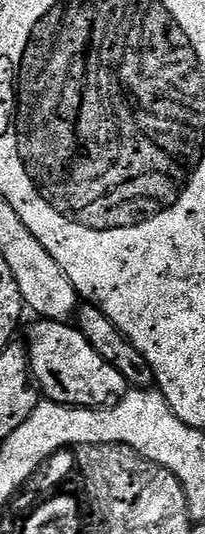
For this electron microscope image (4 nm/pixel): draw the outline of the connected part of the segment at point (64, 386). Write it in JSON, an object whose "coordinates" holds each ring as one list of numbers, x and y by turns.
{"coordinates":[[41,319,33,327,29,335,27,350,29,352,29,367,32,378,39,388,40,394,50,403,61,403,64,407,92,407,94,409,104,408,112,405,125,394,127,384,114,367,94,349,91,341,76,326,65,321,55,319]]}

